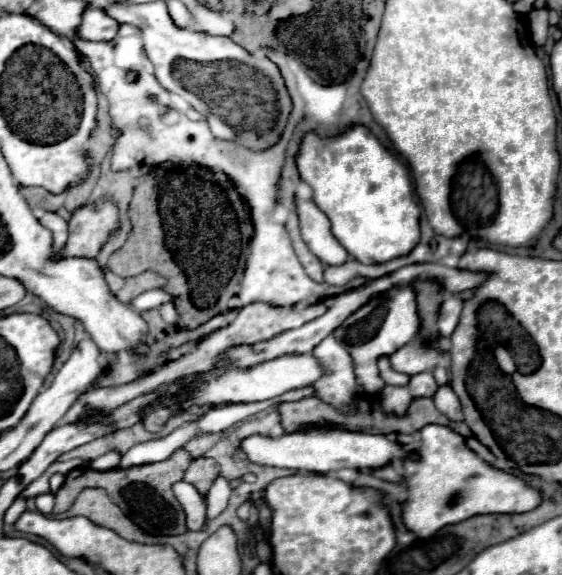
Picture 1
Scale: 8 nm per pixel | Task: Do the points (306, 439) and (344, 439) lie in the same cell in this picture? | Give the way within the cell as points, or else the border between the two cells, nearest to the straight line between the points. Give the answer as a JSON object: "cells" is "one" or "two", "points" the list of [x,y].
{"cells":"one","points":[[326,445]]}

